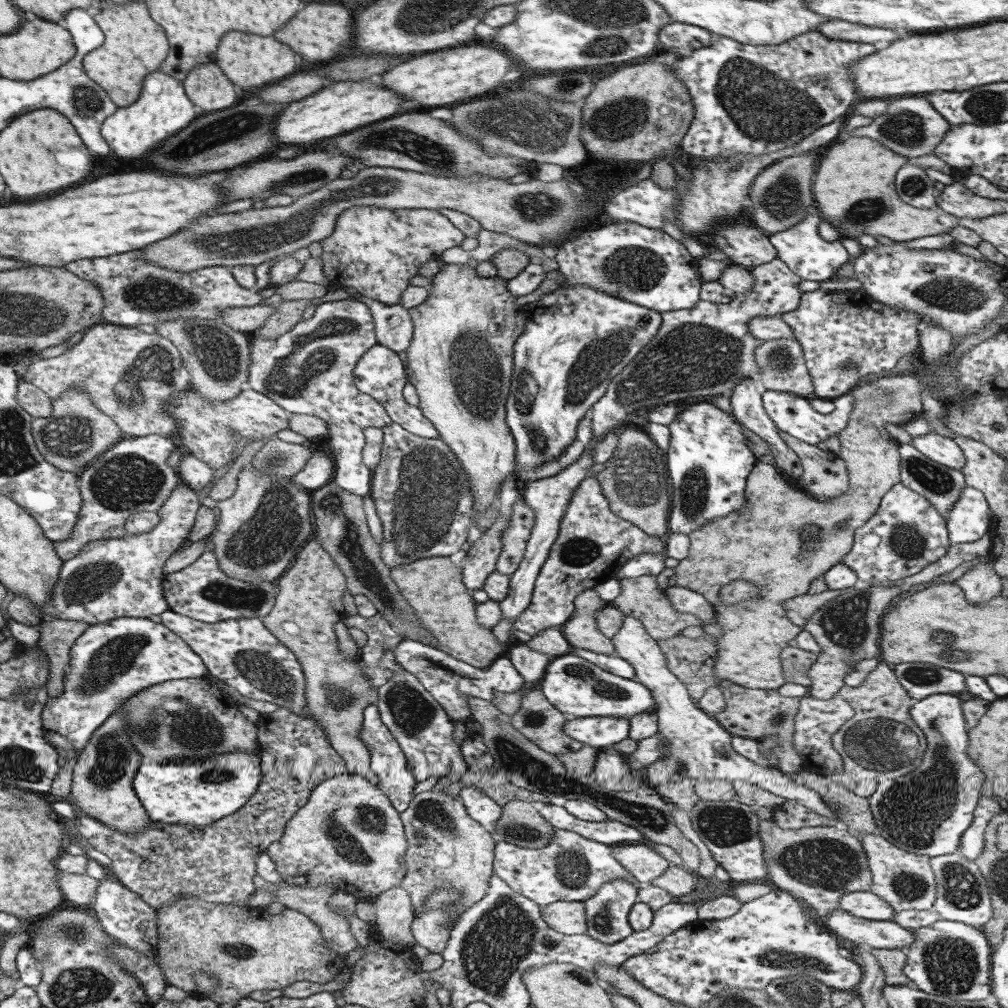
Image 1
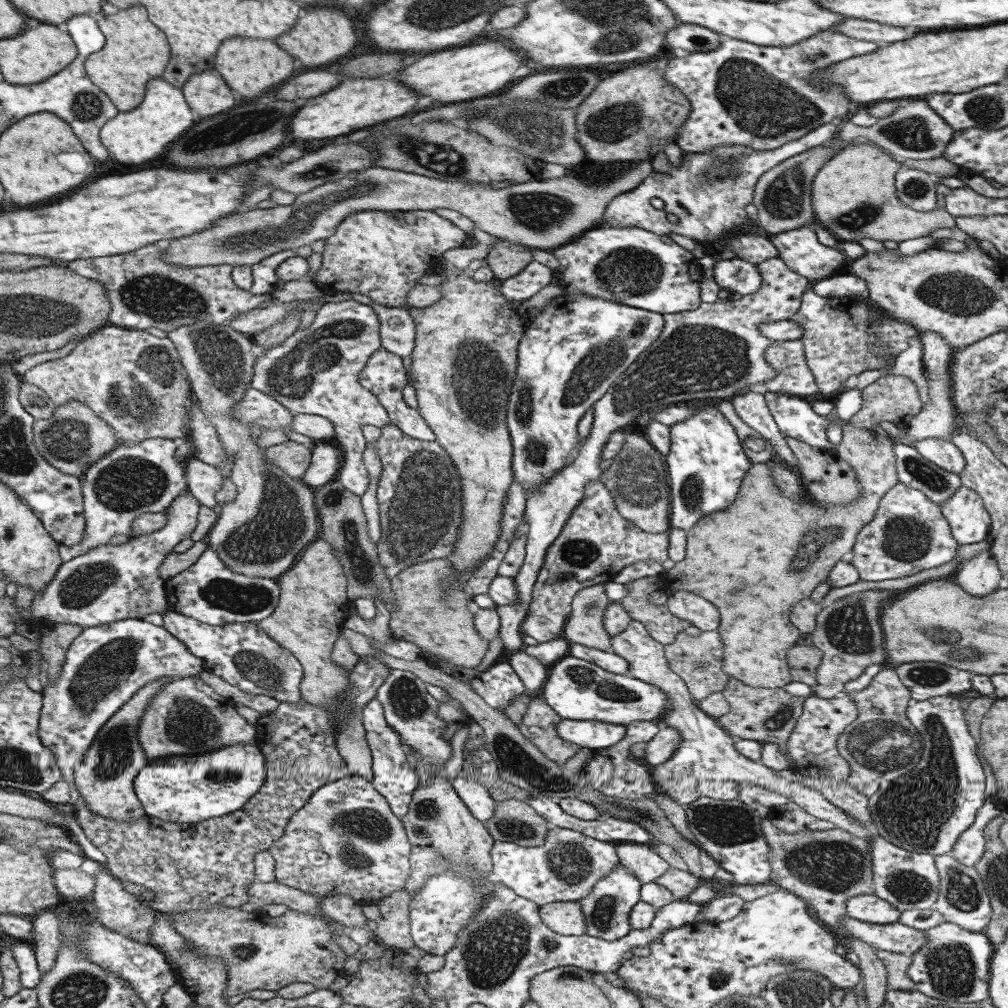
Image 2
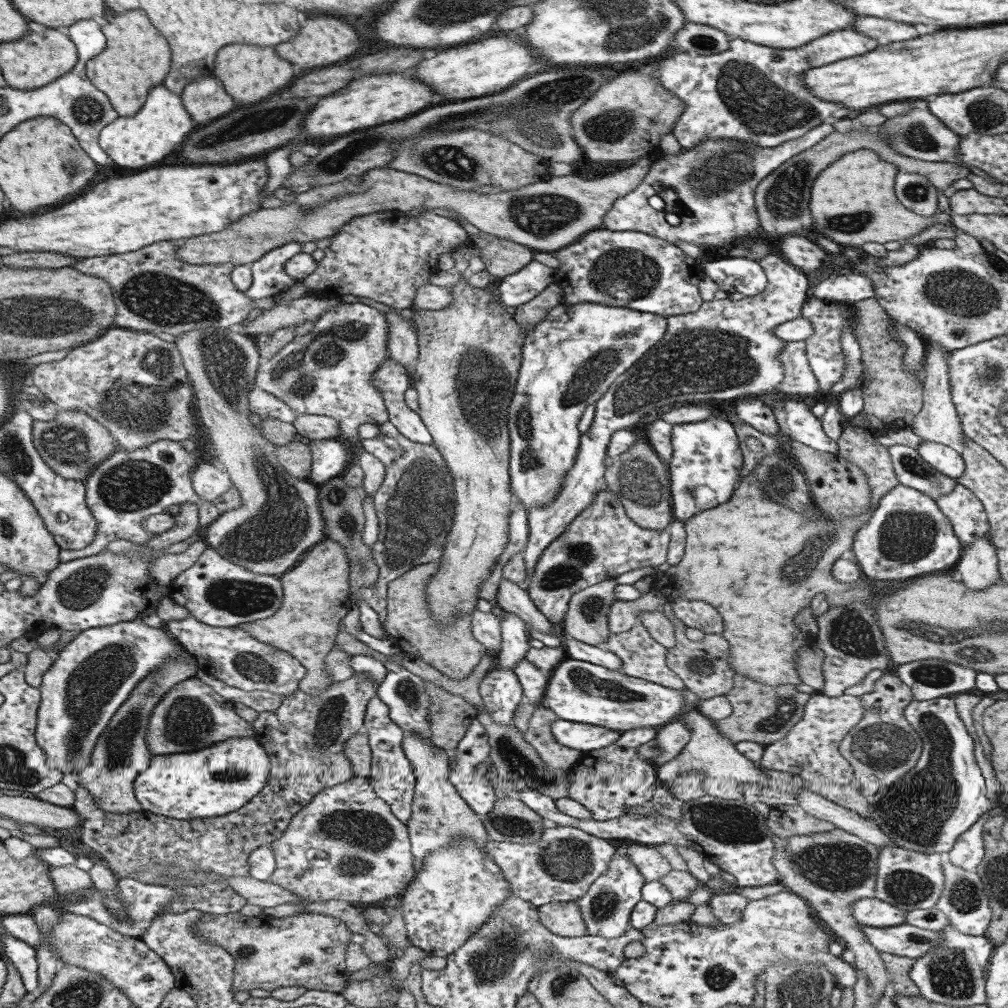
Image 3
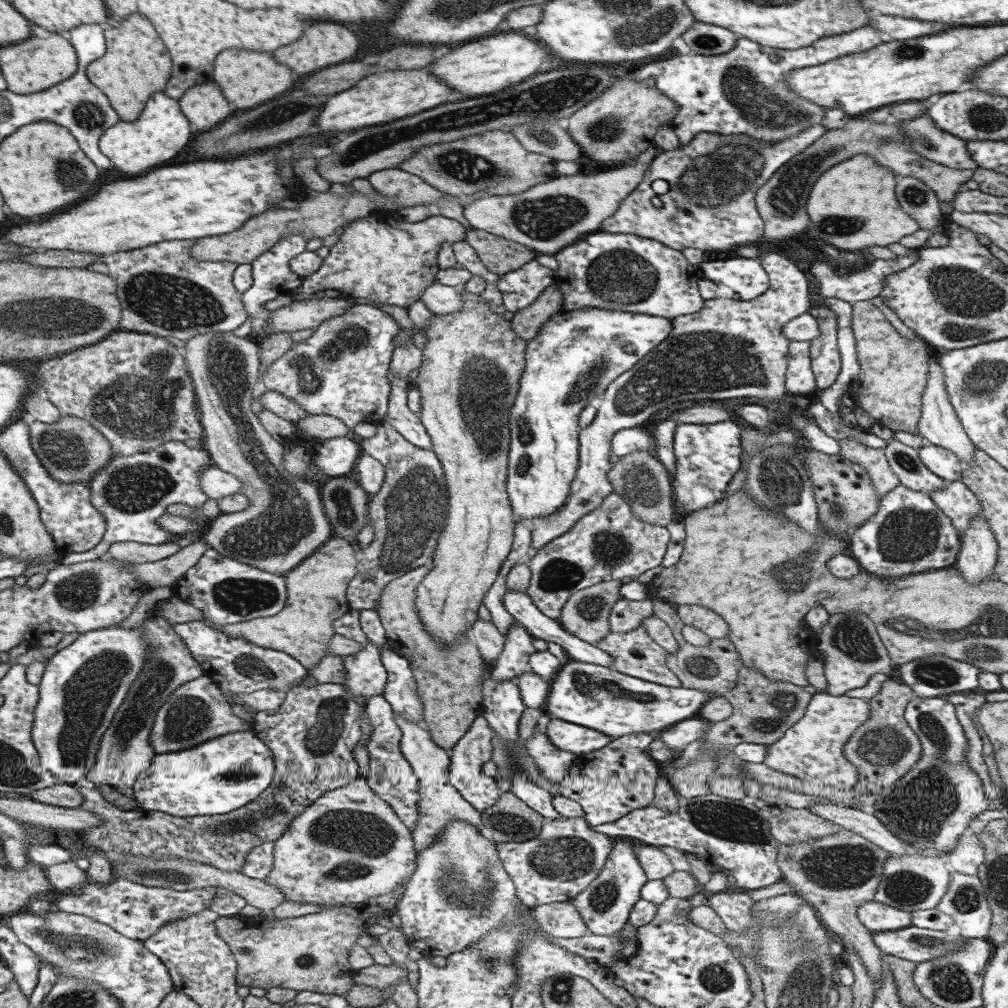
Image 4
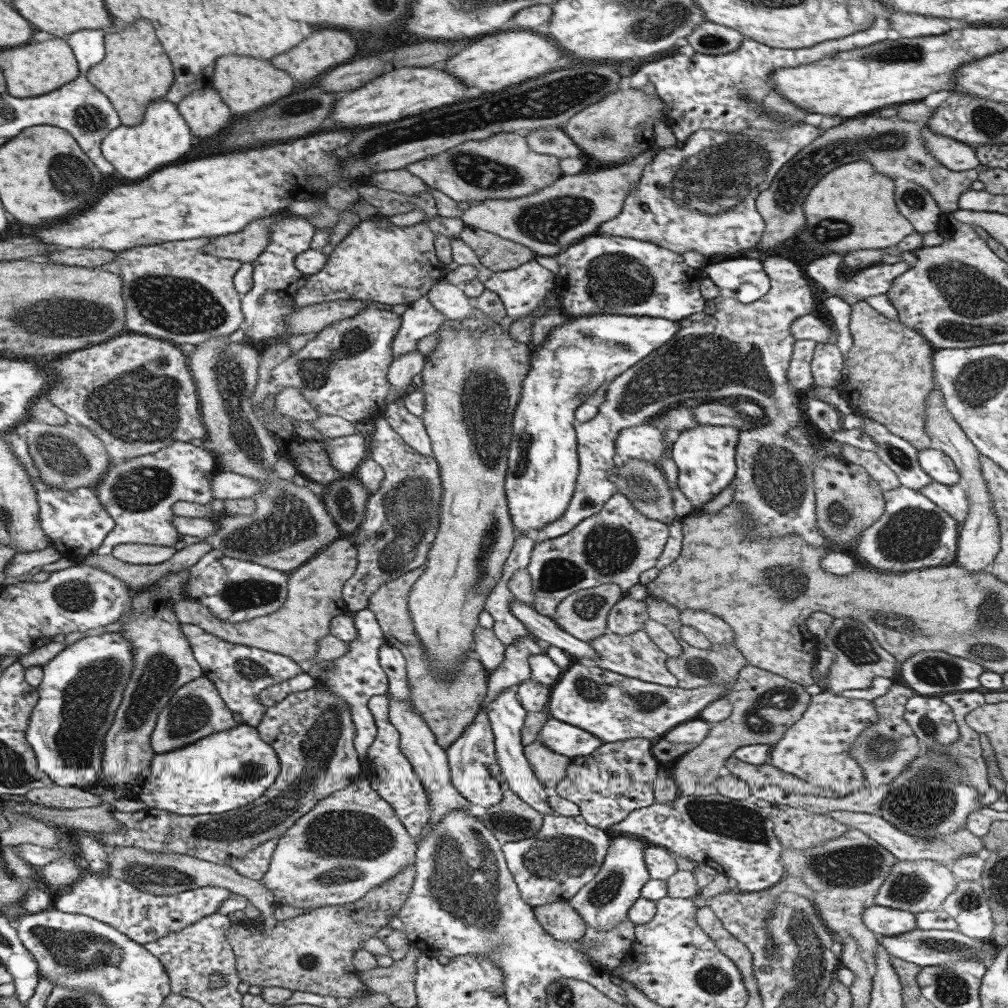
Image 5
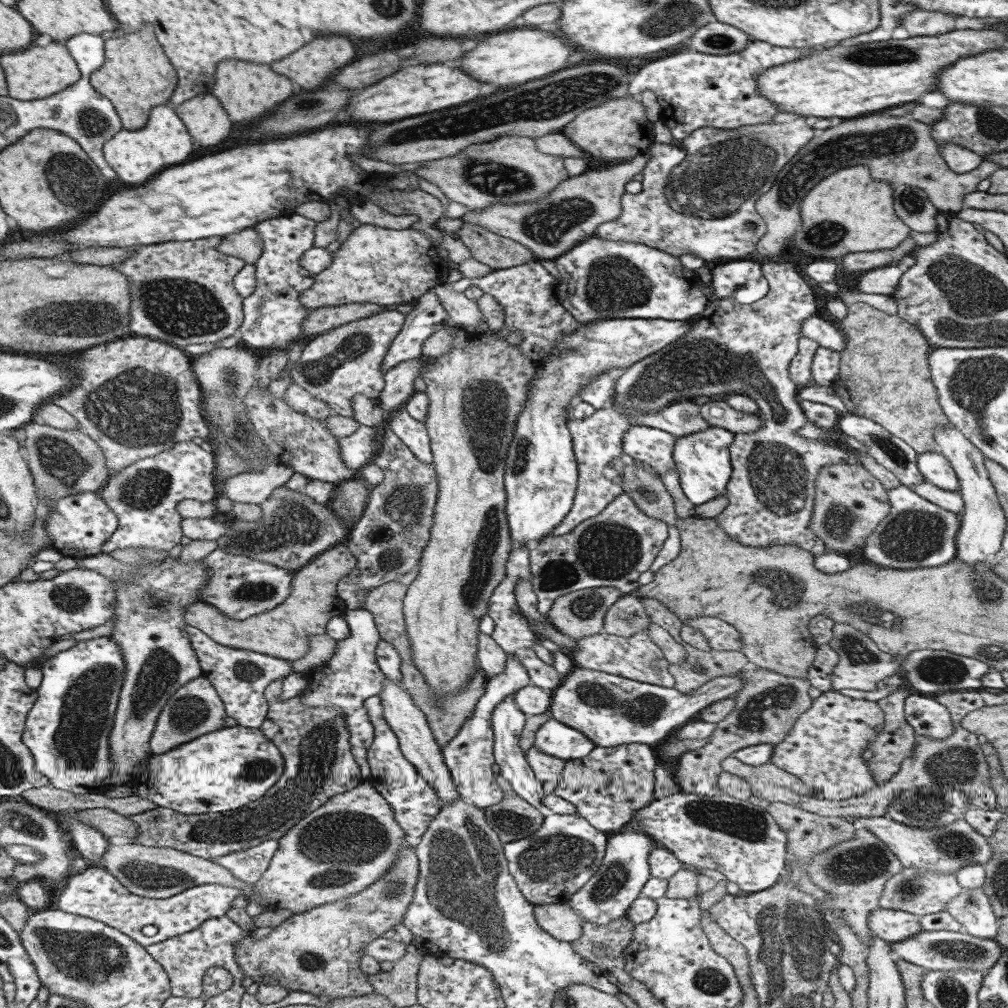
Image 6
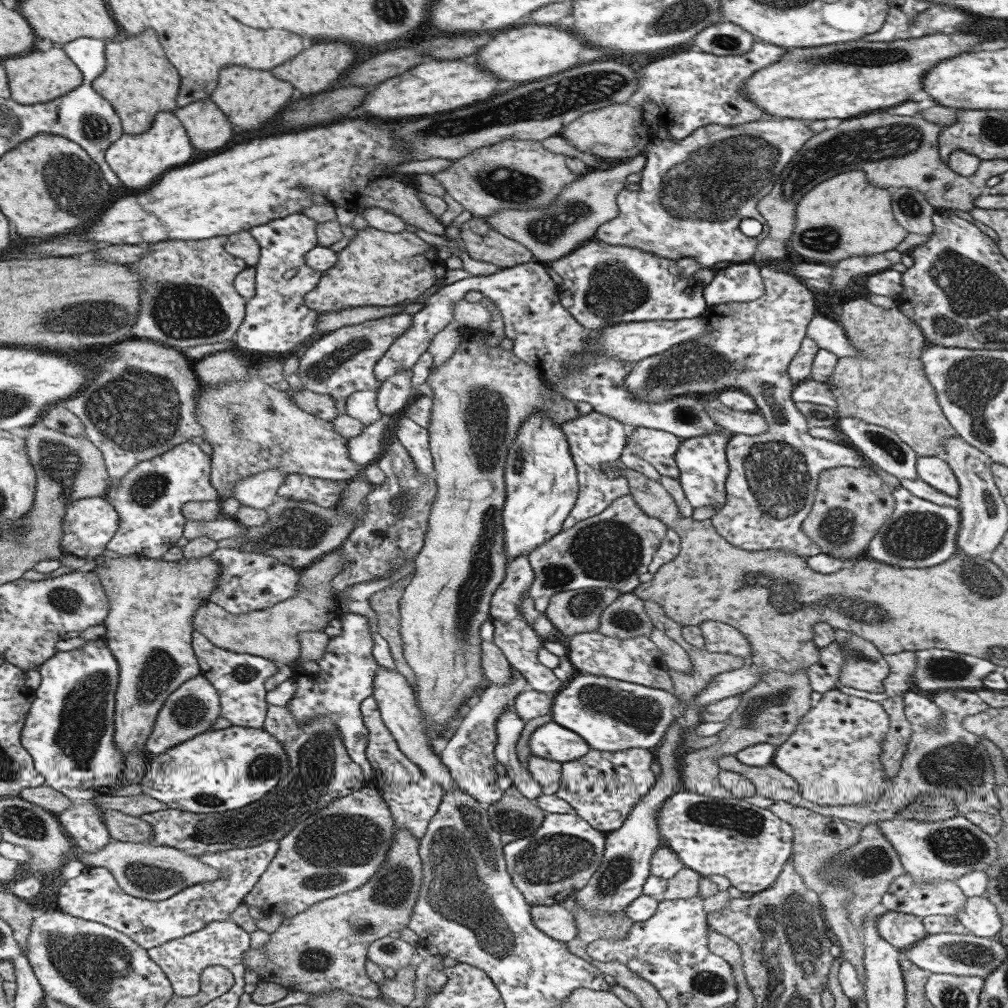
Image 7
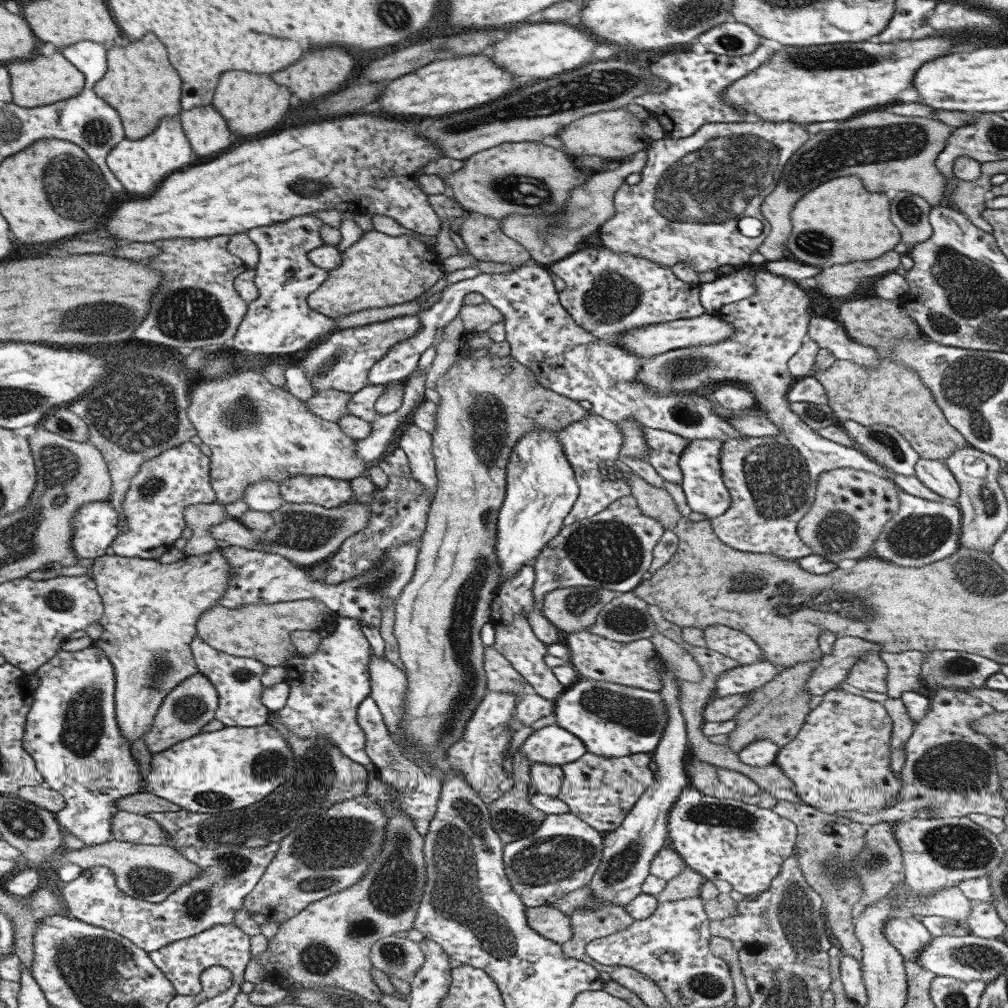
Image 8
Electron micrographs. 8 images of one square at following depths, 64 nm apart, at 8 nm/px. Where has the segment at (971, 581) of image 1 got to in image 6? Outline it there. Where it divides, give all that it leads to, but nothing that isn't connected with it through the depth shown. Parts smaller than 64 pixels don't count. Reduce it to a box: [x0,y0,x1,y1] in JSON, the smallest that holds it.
[935,424,1006,567]

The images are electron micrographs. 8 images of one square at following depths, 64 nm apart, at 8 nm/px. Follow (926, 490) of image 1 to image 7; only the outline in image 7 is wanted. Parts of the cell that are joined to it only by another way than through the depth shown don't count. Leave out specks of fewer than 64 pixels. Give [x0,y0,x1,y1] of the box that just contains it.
[835,418,918,480]

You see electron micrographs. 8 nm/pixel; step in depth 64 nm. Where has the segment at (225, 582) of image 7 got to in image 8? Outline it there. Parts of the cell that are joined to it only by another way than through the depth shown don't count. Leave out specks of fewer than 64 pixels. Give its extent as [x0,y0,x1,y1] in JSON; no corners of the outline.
[219,543,420,656]

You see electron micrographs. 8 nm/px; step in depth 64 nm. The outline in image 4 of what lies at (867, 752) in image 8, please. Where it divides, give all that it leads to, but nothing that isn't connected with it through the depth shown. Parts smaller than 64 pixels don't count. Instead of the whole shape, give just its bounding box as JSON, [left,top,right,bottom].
[764,692,868,789]

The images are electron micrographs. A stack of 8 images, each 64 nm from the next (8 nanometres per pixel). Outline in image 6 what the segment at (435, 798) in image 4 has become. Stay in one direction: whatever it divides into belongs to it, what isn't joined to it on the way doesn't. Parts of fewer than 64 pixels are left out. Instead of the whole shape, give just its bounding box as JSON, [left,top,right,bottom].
[379,676,459,806]

